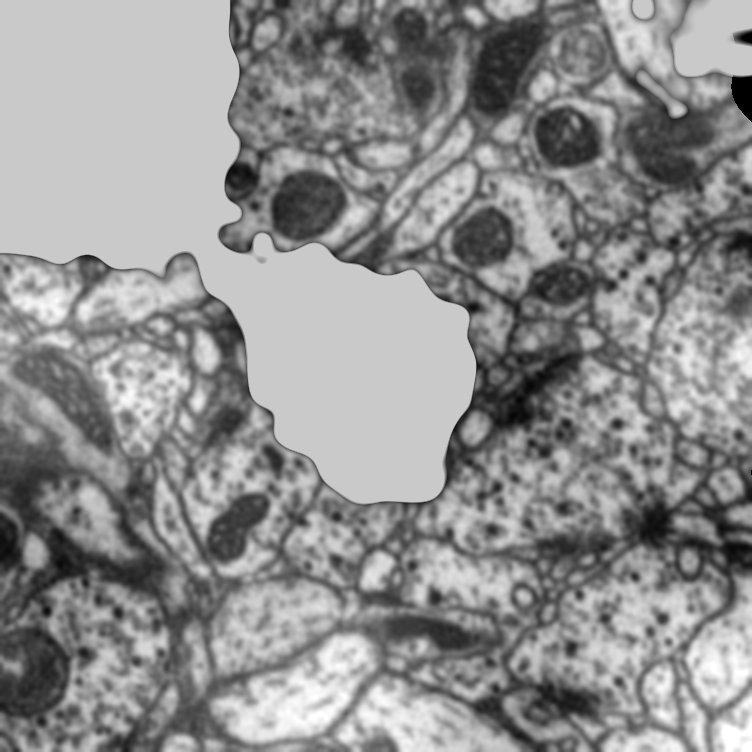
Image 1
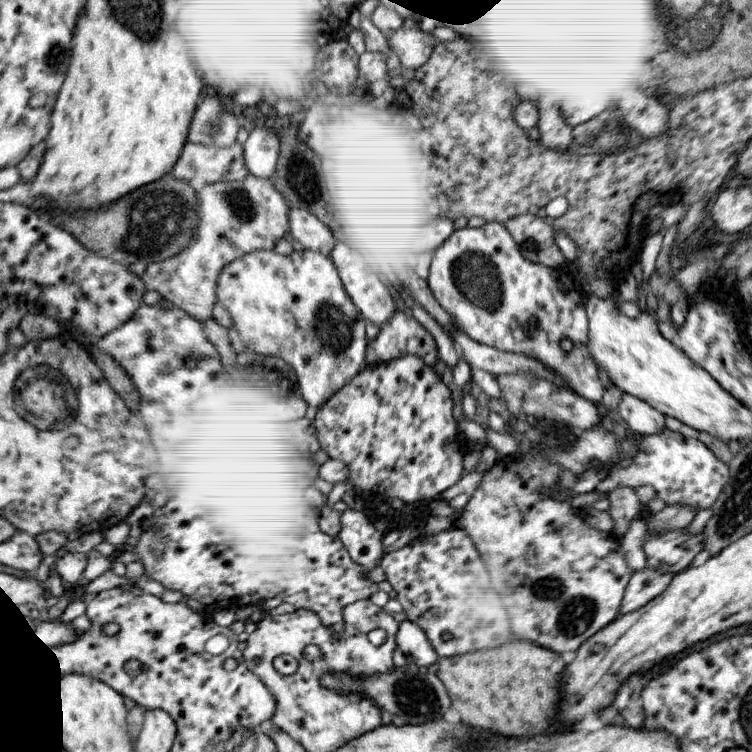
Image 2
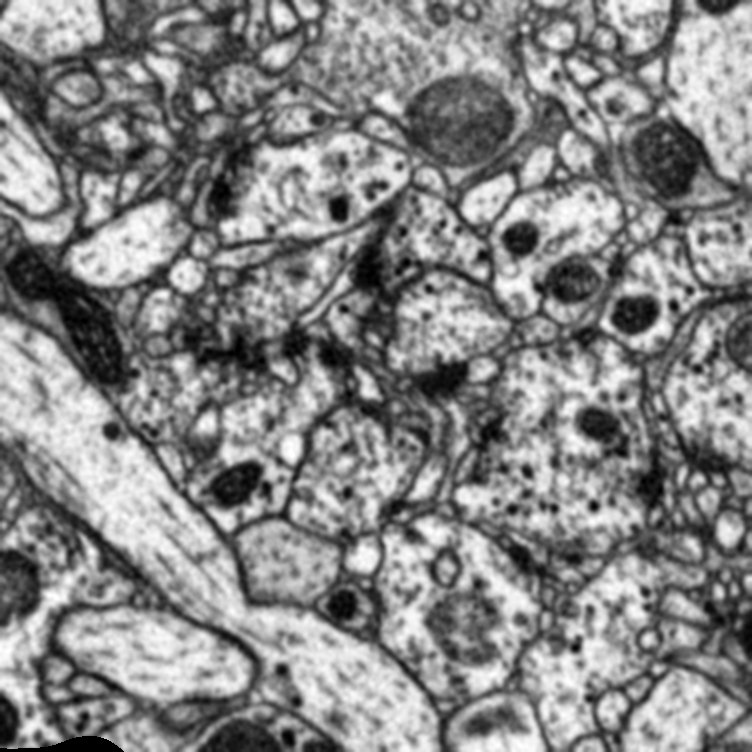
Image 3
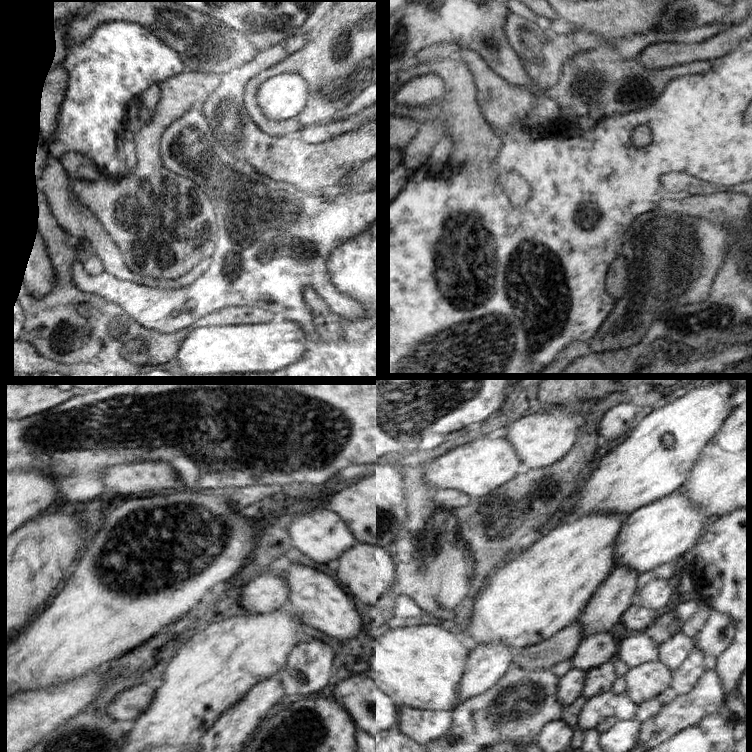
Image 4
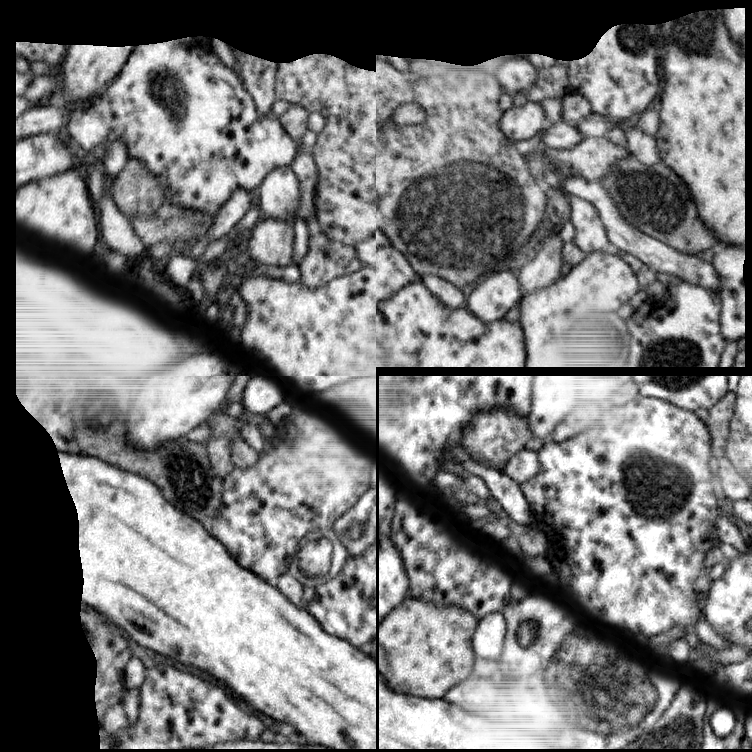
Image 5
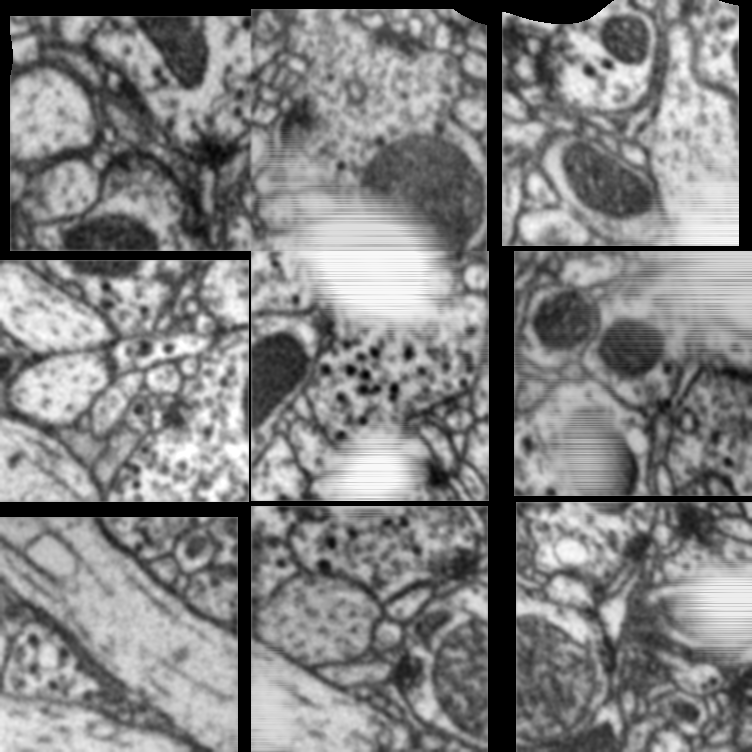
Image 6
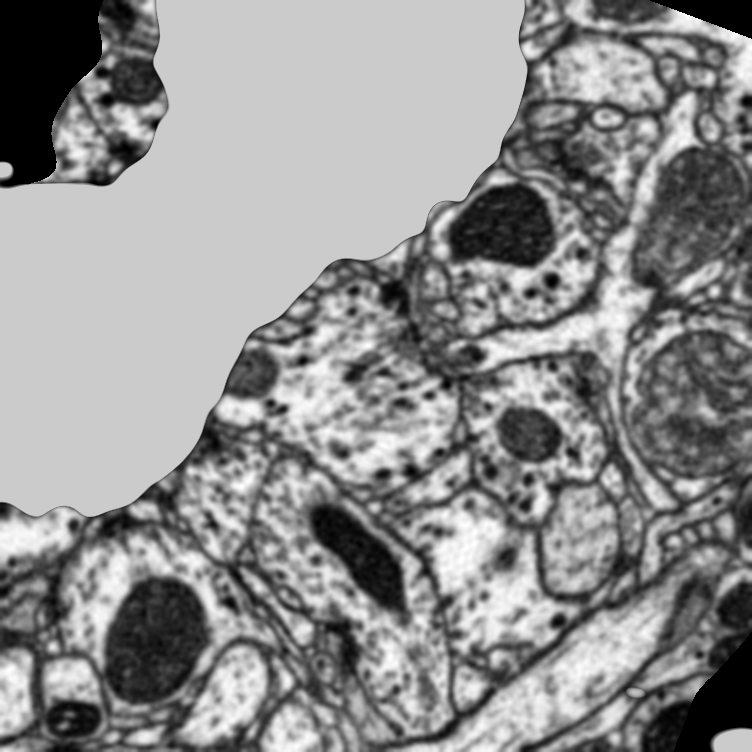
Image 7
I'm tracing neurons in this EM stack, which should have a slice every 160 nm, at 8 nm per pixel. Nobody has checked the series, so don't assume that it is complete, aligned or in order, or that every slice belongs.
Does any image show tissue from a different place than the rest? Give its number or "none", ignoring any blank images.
4

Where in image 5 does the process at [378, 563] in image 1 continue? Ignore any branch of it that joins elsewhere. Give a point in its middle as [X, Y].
[490, 636]

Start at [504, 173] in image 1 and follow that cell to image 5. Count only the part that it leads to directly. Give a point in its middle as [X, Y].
[602, 283]

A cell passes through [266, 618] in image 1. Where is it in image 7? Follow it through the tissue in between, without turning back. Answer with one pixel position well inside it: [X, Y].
[582, 547]

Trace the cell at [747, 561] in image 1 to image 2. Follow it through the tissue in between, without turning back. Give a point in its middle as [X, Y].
[88, 719]

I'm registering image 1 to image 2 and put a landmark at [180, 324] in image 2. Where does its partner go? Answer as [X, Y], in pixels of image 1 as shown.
[621, 240]

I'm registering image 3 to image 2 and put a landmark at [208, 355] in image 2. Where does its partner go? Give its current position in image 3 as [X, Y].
[626, 274]

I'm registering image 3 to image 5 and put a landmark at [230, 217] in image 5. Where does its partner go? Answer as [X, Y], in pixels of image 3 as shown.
[226, 54]

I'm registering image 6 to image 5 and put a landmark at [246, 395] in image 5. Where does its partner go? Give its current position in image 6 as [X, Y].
[148, 375]

